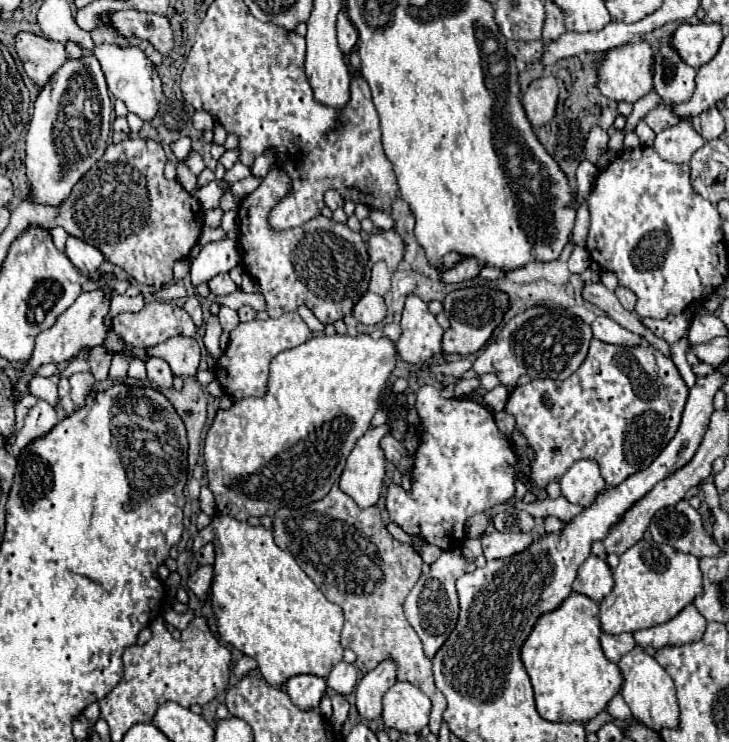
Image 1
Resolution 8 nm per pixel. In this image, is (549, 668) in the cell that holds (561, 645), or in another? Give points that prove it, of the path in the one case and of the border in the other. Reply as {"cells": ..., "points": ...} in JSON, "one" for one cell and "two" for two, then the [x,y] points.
{"cells":"one","points":[[555,657]]}

